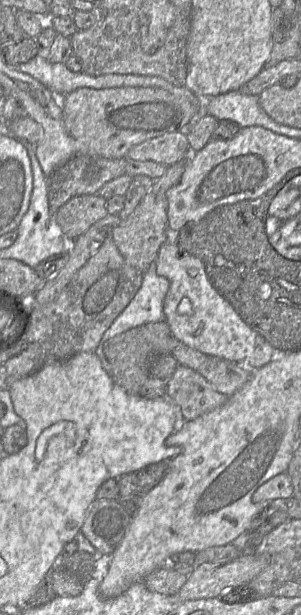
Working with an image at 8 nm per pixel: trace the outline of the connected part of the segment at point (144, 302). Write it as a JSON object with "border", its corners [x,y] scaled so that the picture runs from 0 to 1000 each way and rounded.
{"border":[[[512,424],[482,442],[462,473],[405,506],[412,509],[369,530],[375,533],[359,540],[349,538],[329,566],[322,564],[316,569],[346,600],[346,571],[359,574],[362,569],[359,551],[389,543],[495,525],[502,533],[561,538],[568,546],[578,548],[542,506],[542,493],[561,467],[561,457],[522,446]]]}

